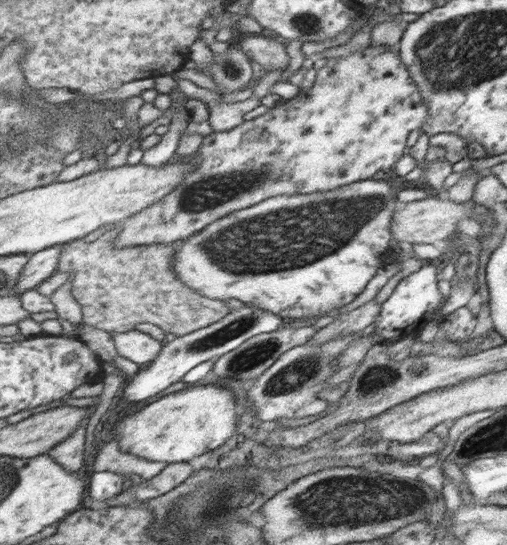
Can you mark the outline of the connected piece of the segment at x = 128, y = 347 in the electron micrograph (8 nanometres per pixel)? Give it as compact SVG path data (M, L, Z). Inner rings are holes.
M136 329L126 333L115 333L113 340L122 357L141 366L155 361L164 346L163 341Z

